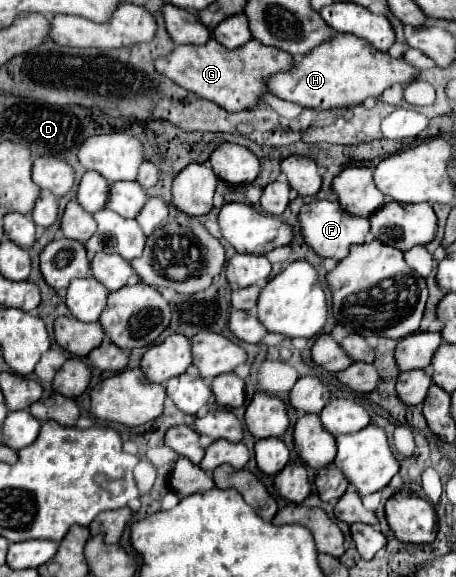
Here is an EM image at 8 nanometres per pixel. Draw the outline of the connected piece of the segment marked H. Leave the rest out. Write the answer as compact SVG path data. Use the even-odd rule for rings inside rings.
M336 33L330 43L318 45L312 53L298 57L296 67L288 73L276 73L268 79L272 95L294 101L308 109L338 109L364 103L364 99L378 99L384 89L392 85L406 85L418 79L420 69L410 65L404 57L390 57L384 51L376 51L366 39L356 35Z

